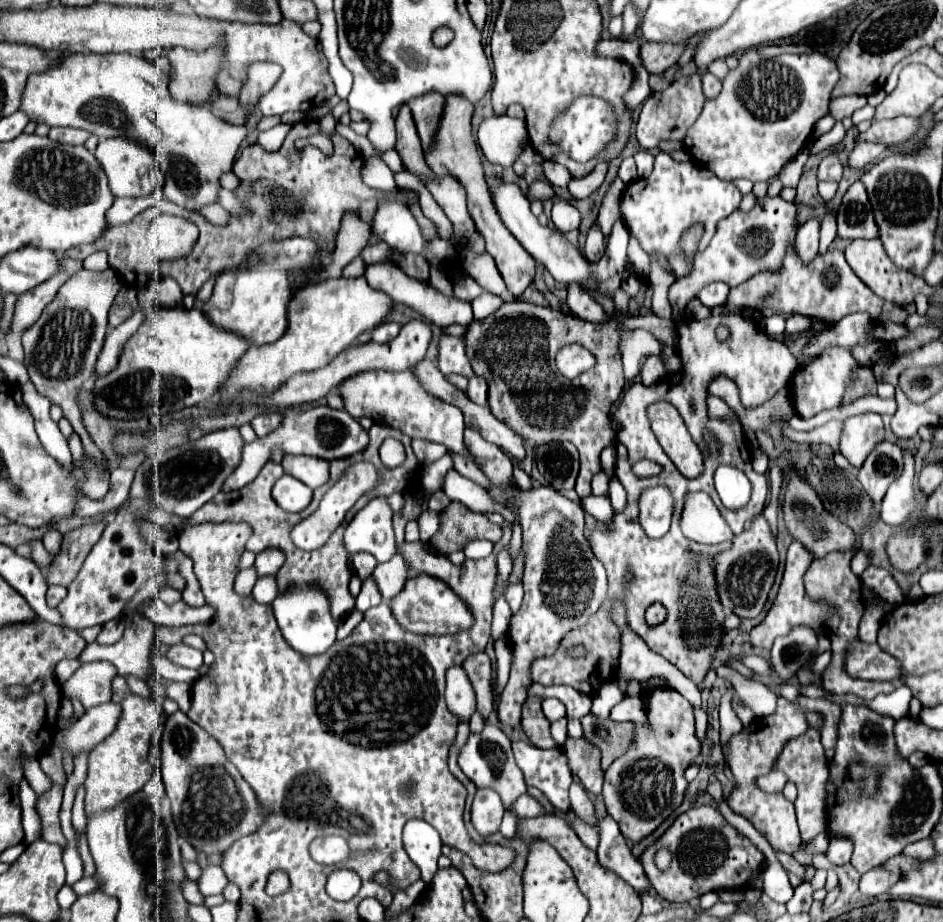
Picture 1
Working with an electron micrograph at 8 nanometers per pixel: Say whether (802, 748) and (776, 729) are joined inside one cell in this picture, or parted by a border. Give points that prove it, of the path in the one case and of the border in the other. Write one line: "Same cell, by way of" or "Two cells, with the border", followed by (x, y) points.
Two cells, with the border (776, 767), (778, 758), (785, 751), (785, 747), (793, 739), (806, 735), (809, 727)

